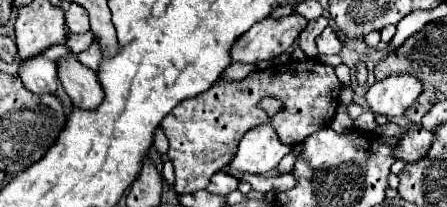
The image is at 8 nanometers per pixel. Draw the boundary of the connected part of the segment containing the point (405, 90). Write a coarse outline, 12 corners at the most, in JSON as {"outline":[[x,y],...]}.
{"outline":[[392,75],[366,93],[376,115],[402,115],[422,93],[414,75]]}

